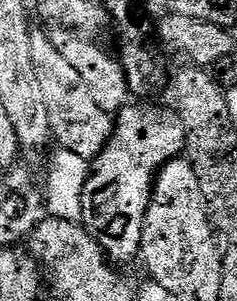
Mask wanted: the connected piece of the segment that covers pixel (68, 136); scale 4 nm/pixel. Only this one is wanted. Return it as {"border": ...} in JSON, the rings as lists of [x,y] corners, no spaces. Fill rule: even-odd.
{"border":[[[62,59],[55,60],[53,70],[41,77],[44,102],[52,140],[58,146],[86,159],[99,156],[114,130],[114,118],[91,101],[83,78]]]}

